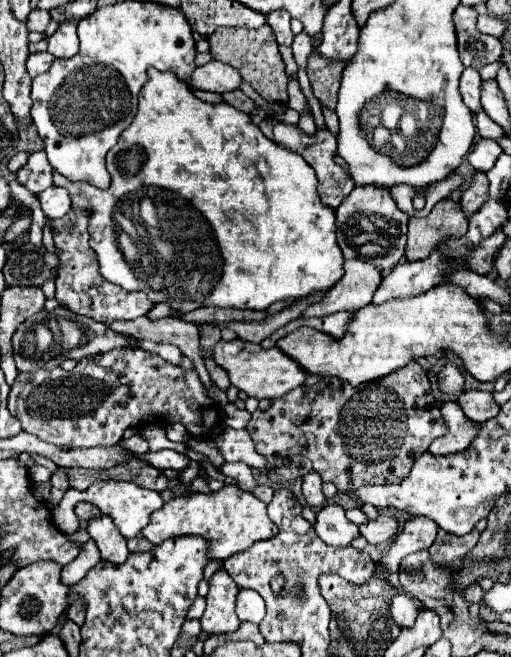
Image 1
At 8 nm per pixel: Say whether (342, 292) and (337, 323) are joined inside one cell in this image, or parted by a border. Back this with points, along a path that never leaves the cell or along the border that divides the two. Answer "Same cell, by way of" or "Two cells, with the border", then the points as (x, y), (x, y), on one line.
Two cells, with the border (322, 319), (324, 318), (324, 316), (334, 315), (336, 312), (341, 311), (350, 311), (355, 313)

